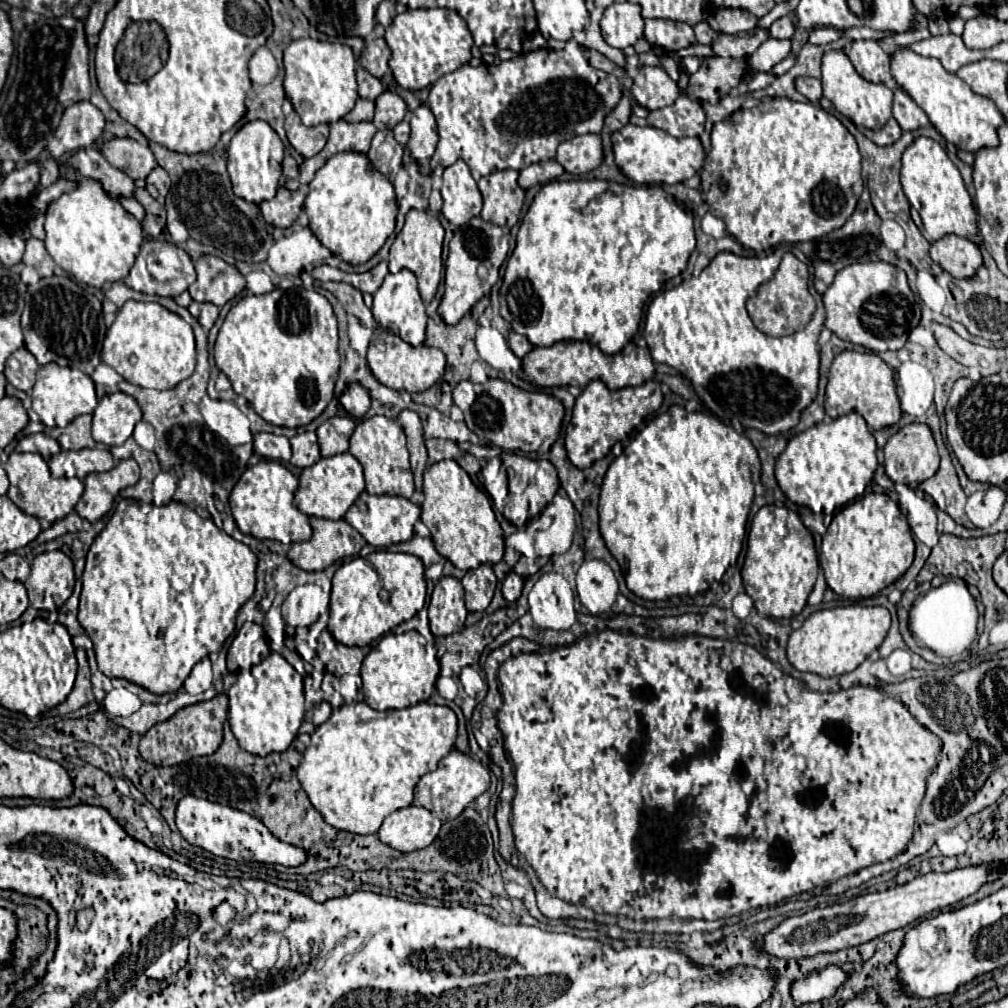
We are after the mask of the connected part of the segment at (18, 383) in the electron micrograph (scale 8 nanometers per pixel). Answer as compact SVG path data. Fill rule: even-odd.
M26 348L16 350L10 360L6 362L6 370L4 376L8 378L8 382L22 390L22 392L30 392L34 382L36 382L36 372L38 372L38 362L34 360L34 356L30 356L30 352L26 352Z

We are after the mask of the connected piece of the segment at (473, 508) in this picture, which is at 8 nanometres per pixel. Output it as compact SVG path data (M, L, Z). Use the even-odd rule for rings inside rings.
M442 460L424 472L424 496L420 520L428 526L438 554L456 568L470 570L478 568L478 564L498 564L504 558L504 532L488 496L474 486L454 460Z

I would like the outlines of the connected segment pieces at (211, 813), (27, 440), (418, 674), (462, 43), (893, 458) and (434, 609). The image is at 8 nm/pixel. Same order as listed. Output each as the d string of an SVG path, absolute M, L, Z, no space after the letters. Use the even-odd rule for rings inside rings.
M184 796L176 808L176 826L186 842L200 846L214 856L222 856L236 862L264 862L264 864L282 864L288 868L302 866L308 860L308 852L304 848L286 844L278 840L258 818L234 810L230 806L222 806L210 800Z
M30 434L30 436L24 436L18 446L16 446L18 452L36 452L40 454L44 460L50 460L54 454L58 454L62 448L60 444L48 436L48 434Z
M412 630L404 634L386 634L362 662L360 676L364 702L374 710L394 710L426 702L436 688L434 684L438 674L440 664L436 658L436 648L428 646L418 632Z
M428 8L428 10L406 10L398 14L394 22L386 28L384 34L392 58L390 68L396 82L406 90L422 90L434 84L440 76L454 72L462 64L468 64L472 54L472 36L466 22L458 16L458 12L448 8Z
M908 424L908 426L900 428L894 436L890 436L890 440L884 448L884 454L886 454L886 462L884 462L886 474L894 482L898 482L898 478L900 478L900 482L906 480L908 484L914 484L914 486L922 484L924 480L934 476L938 470L938 464L940 464L940 456L938 456L938 448L936 448L932 430L926 424Z
M444 576L430 598L428 618L434 636L448 636L464 628L468 610L464 606L464 588L460 580Z

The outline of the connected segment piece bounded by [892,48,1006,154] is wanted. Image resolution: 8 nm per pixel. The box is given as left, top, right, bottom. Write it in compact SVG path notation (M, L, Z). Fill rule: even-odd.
M902 48L892 54L892 74L910 98L928 114L932 126L944 136L946 142L952 142L956 148L966 152L980 152L982 148L998 146L998 128L1006 124L1004 116L998 112L996 104L972 92L966 82L962 82L956 74L946 72L946 68L934 60L914 54L908 48Z

